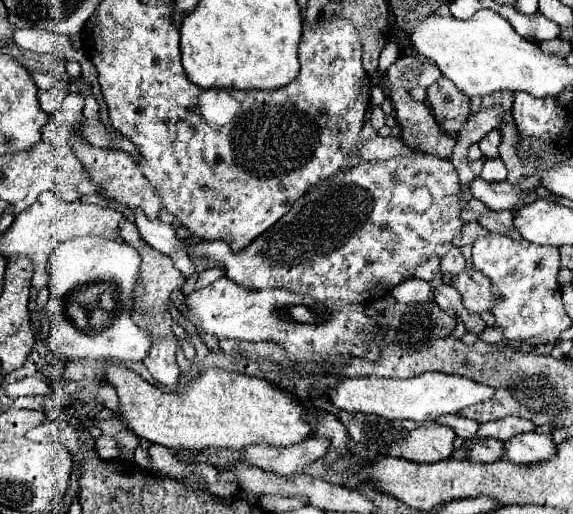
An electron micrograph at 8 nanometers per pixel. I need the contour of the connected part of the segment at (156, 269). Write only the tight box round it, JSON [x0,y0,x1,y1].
[120,221,186,385]

